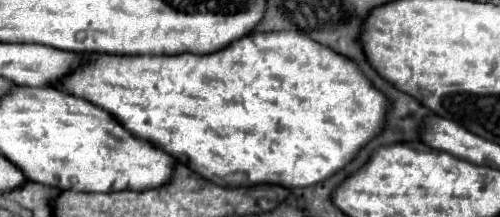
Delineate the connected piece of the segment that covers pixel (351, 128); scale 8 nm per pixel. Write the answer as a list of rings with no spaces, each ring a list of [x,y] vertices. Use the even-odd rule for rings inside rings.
[[[300,30],[278,31],[278,32],[252,32],[248,36],[242,36],[240,40],[234,40],[226,48],[222,48],[216,54],[178,54],[178,56],[116,56],[116,54],[102,54],[102,52],[82,52],[80,54],[80,68],[76,72],[64,76],[56,86],[56,90],[62,90],[64,94],[82,98],[92,102],[94,106],[100,106],[110,116],[118,120],[132,136],[138,136],[156,148],[162,148],[172,158],[176,158],[182,164],[188,164],[194,172],[204,176],[206,180],[212,180],[220,186],[254,186],[254,184],[280,184],[288,188],[304,188],[312,186],[316,182],[326,180],[340,168],[344,168],[354,154],[372,140],[384,124],[386,114],[386,98],[382,92],[378,92],[366,76],[356,68],[356,64],[350,64],[350,60],[344,60],[344,56],[336,56],[330,48],[324,48],[322,44],[316,44],[308,34]],[[234,174],[240,174],[240,184],[230,184]]]

